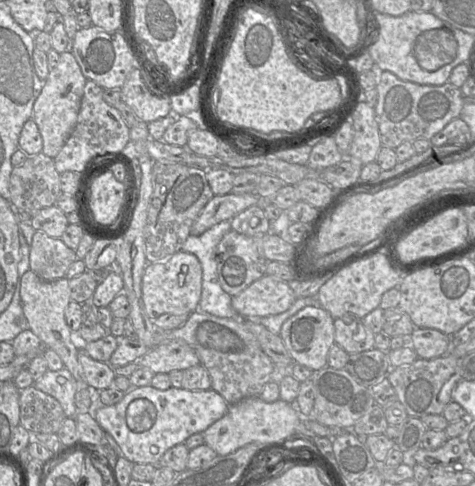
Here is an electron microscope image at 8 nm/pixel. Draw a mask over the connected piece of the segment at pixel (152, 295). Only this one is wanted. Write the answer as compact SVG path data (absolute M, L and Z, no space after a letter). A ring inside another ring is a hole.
M178 251L168 258L147 263L142 277L142 300L151 320L162 314L191 314L199 308L202 294L202 267L198 258Z

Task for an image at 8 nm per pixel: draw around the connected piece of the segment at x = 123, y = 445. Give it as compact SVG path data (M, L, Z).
M149 385L131 388L118 403L97 408L94 418L114 438L128 461L157 465L167 450L185 443L193 434L204 432L227 413L228 407L226 400L213 389L159 390Z

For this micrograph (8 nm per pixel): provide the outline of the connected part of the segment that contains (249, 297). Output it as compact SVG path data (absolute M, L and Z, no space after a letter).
M264 275L246 287L231 300L238 318L278 315L287 311L295 302L289 283Z

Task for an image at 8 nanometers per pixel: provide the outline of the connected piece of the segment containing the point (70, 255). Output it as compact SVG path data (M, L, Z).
M35 231L29 247L30 270L45 281L65 277L72 263L78 260L75 250L43 231Z

